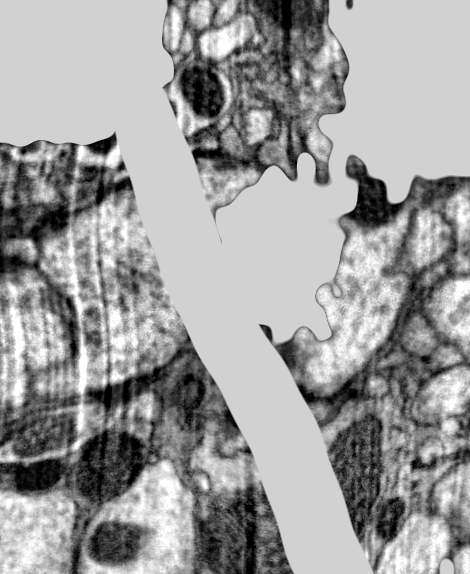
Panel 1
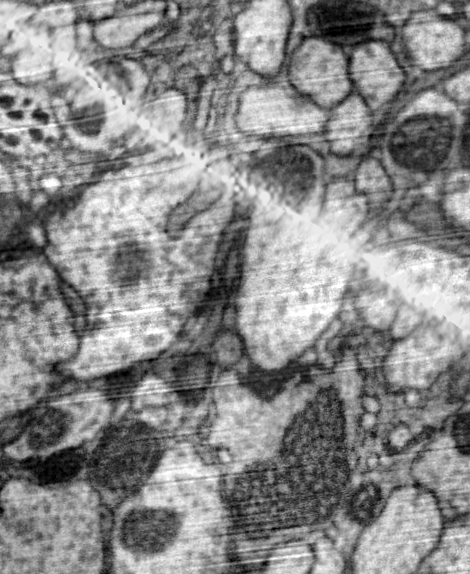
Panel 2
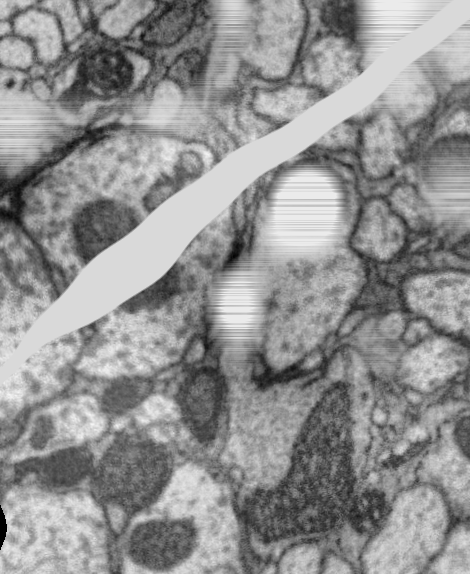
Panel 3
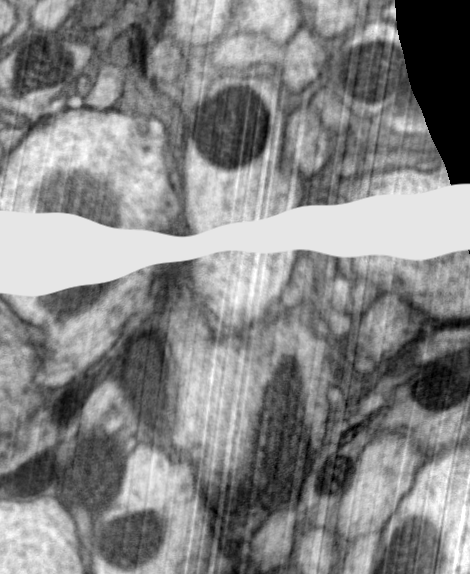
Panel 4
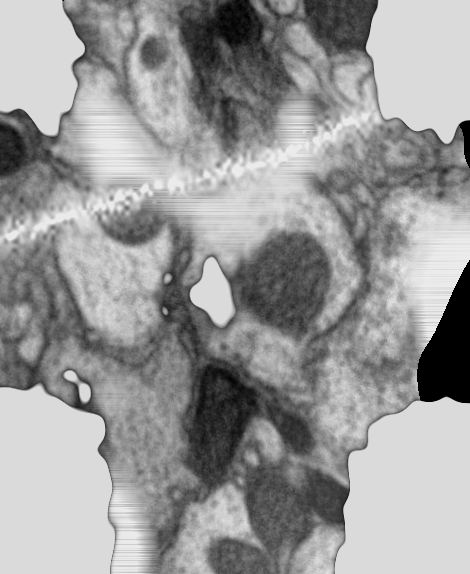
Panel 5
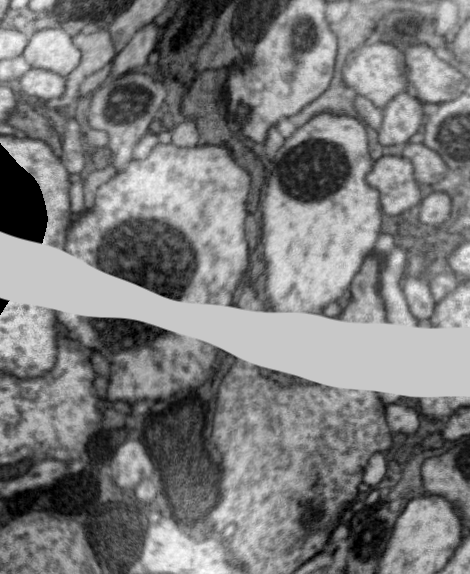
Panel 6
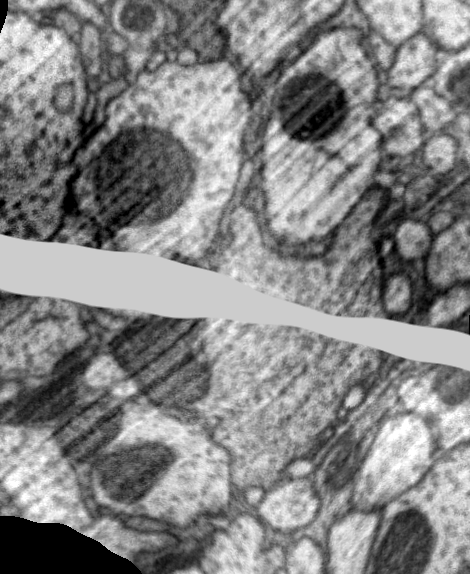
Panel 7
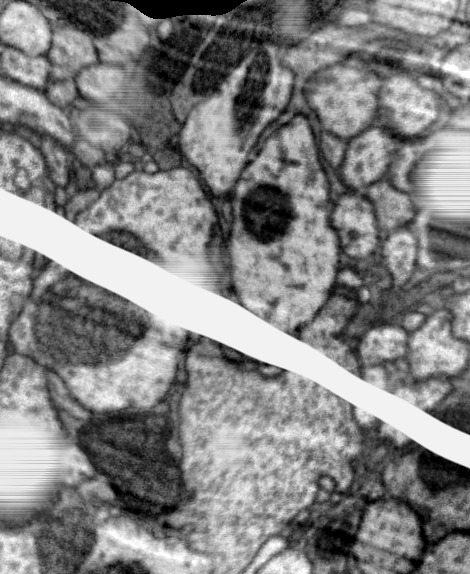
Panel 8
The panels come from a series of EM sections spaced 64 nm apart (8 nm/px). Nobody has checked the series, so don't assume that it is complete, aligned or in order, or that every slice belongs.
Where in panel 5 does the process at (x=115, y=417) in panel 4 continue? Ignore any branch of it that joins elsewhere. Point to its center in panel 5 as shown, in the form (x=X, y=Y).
(x=250, y=456)

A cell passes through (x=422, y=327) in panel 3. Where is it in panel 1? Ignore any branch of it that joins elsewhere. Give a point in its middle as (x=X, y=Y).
(x=446, y=356)

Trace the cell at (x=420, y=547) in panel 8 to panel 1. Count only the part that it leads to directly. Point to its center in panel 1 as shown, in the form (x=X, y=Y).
(x=405, y=566)

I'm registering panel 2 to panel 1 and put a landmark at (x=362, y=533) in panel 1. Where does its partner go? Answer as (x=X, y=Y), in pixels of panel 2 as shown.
(x=331, y=518)

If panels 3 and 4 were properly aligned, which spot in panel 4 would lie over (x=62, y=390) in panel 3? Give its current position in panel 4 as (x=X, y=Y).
(x=23, y=411)

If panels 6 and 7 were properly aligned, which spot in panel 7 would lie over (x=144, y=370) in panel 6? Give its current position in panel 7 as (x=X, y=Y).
(x=139, y=242)

